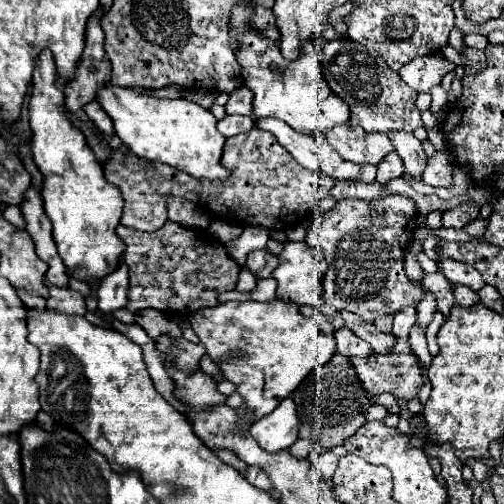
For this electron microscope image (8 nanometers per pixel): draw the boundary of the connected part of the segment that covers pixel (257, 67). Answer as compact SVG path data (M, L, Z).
M235 5L231 15L231 35L239 39L241 49L237 51L237 61L243 69L245 85L253 91L253 117L277 117L293 127L297 133L311 137L325 137L325 133L349 121L349 107L331 95L331 89L319 71L319 49L315 43L303 43L303 57L297 61L283 59L279 47L271 39L263 39L259 31L251 31L247 19L251 17L251 5Z

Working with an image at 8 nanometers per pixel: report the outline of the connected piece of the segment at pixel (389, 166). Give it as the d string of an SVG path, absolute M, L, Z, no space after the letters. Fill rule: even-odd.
M391 153L391 155L387 155L387 159L383 163L379 163L375 181L381 185L387 185L391 179L397 179L401 175L403 175L403 161L399 159L397 153Z

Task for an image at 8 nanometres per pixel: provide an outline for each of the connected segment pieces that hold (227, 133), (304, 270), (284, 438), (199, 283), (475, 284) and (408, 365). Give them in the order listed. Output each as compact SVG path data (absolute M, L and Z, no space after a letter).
M225 115L219 123L217 129L223 137L233 137L239 133L247 133L253 129L253 117L243 117L243 115Z
M287 241L281 255L279 265L273 271L273 277L277 281L277 299L295 303L295 305L323 305L323 277L327 271L327 261L323 259L321 251L311 249L305 241Z
M283 399L279 407L251 425L251 437L267 451L277 453L295 443L295 435L299 431L299 417L293 399Z
M167 221L153 233L137 231L125 225L117 227L117 235L125 241L127 251L123 263L129 267L129 303L127 309L137 313L141 309L157 309L161 313L179 311L195 313L217 305L217 293L231 291L239 279L239 263L235 263L223 243L211 239L209 233L183 227Z
M439 255L439 259L441 259L439 265L441 265L447 281L465 285L465 287L469 287L469 289L473 289L473 291L479 291L479 289L485 285L483 277L479 275L479 271L475 271L475 267L465 265L465 263L455 263L455 261L451 261L451 259L443 259L441 255Z
M395 339L395 345L385 355L371 353L369 357L351 357L351 363L369 397L381 395L387 391L397 399L411 401L411 399L417 399L417 393L423 387L423 369L407 339Z

